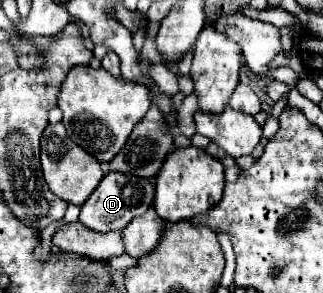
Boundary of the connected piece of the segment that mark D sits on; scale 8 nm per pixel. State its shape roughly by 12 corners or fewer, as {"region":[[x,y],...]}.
{"region":[[109,172],[81,206],[95,232],[123,230],[153,206],[153,180]]}

